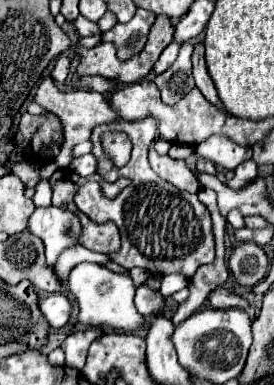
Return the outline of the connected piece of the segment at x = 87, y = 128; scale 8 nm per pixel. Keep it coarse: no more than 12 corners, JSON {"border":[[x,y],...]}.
{"border":[[44,78],[34,100],[62,120],[66,142],[54,158],[72,162],[74,144],[120,116],[92,90],[60,92]]}

